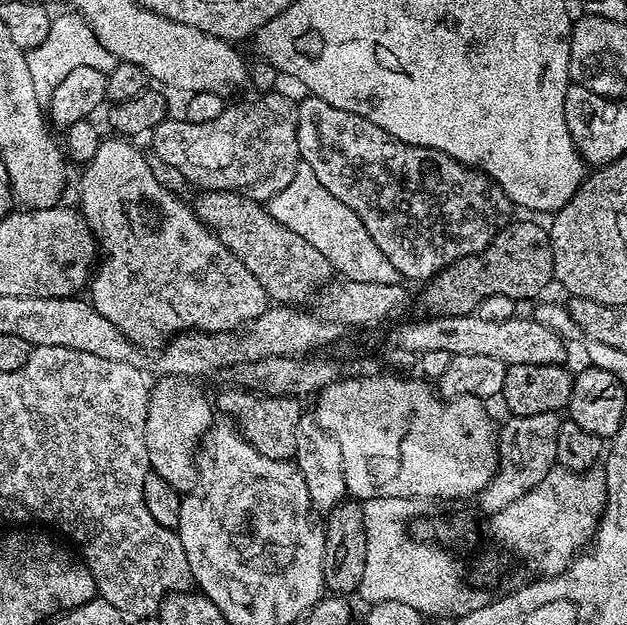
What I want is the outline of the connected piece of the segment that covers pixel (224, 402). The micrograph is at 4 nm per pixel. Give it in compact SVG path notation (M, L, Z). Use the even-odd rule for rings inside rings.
M228 388L215 398L218 411L226 410L230 414L241 435L259 452L259 456L267 456L267 460L288 462L297 457L297 441L299 440L299 424L303 411L296 397L275 398L262 396L244 388Z

